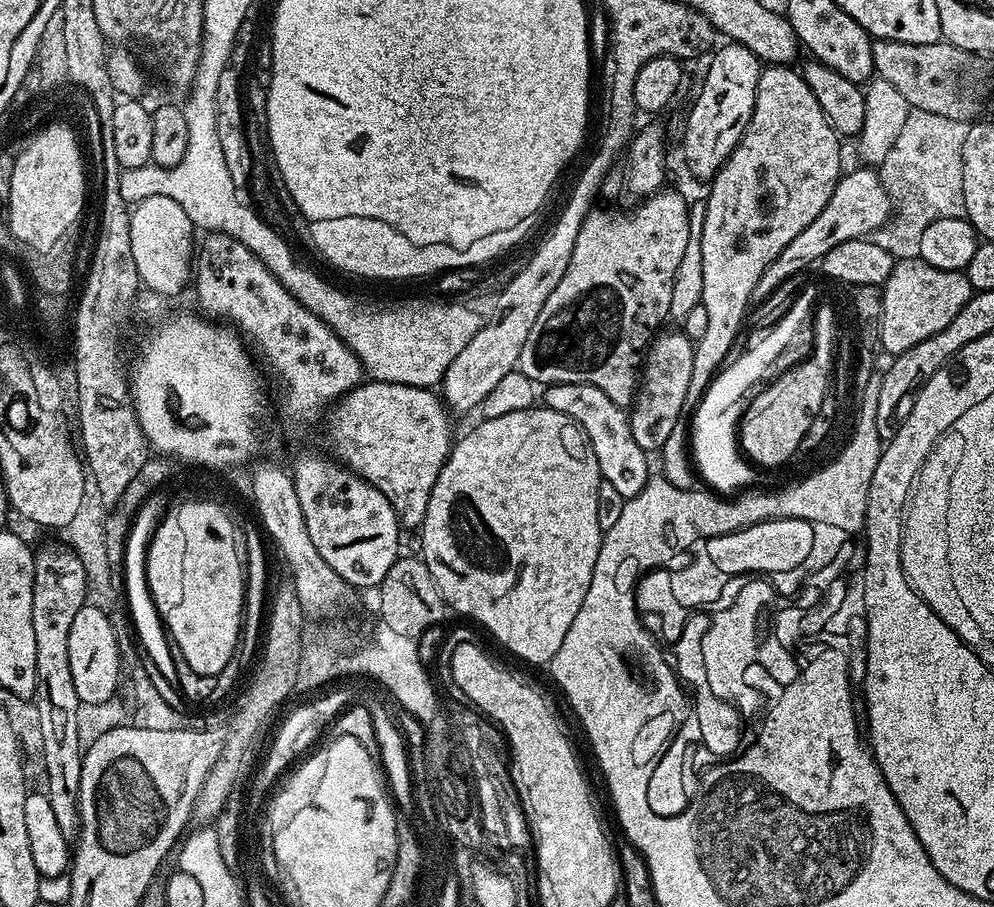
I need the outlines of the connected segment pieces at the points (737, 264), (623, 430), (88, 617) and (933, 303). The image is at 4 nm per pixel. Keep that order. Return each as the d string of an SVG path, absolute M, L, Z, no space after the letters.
M774 64L761 71L754 114L736 149L710 181L712 189L706 197L706 218L702 226L702 278L708 276L708 272L728 272L728 268L736 268L740 276L752 276L752 284L758 286L756 276L762 278L766 266L822 214L840 181L841 137L830 126L826 114L822 114L822 106L818 106L818 98L814 98L803 75L794 69L787 64Z
M566 382L565 384L549 384L542 392L543 407L558 410L566 414L590 438L590 446L594 446L594 458L598 458L600 475L610 482L624 501L634 498L642 486L646 486L650 469L648 469L649 453L634 442L634 434L630 434L629 413L625 409L614 406L598 386L590 386L582 382Z
M86 606L78 610L70 626L70 674L74 678L74 690L78 690L81 704L106 703L117 695L116 687L120 684L122 674L121 654L118 630L112 625L111 619L113 617L109 613Z
M900 258L893 263L890 278L882 285L882 291L884 297L880 319L880 348L888 351L889 357L895 358L910 350L910 346L918 346L918 342L926 342L926 338L938 334L938 330L943 330L945 326L950 326L954 314L958 314L958 310L966 306L974 289L963 271L938 270L938 266L930 266L919 258Z

